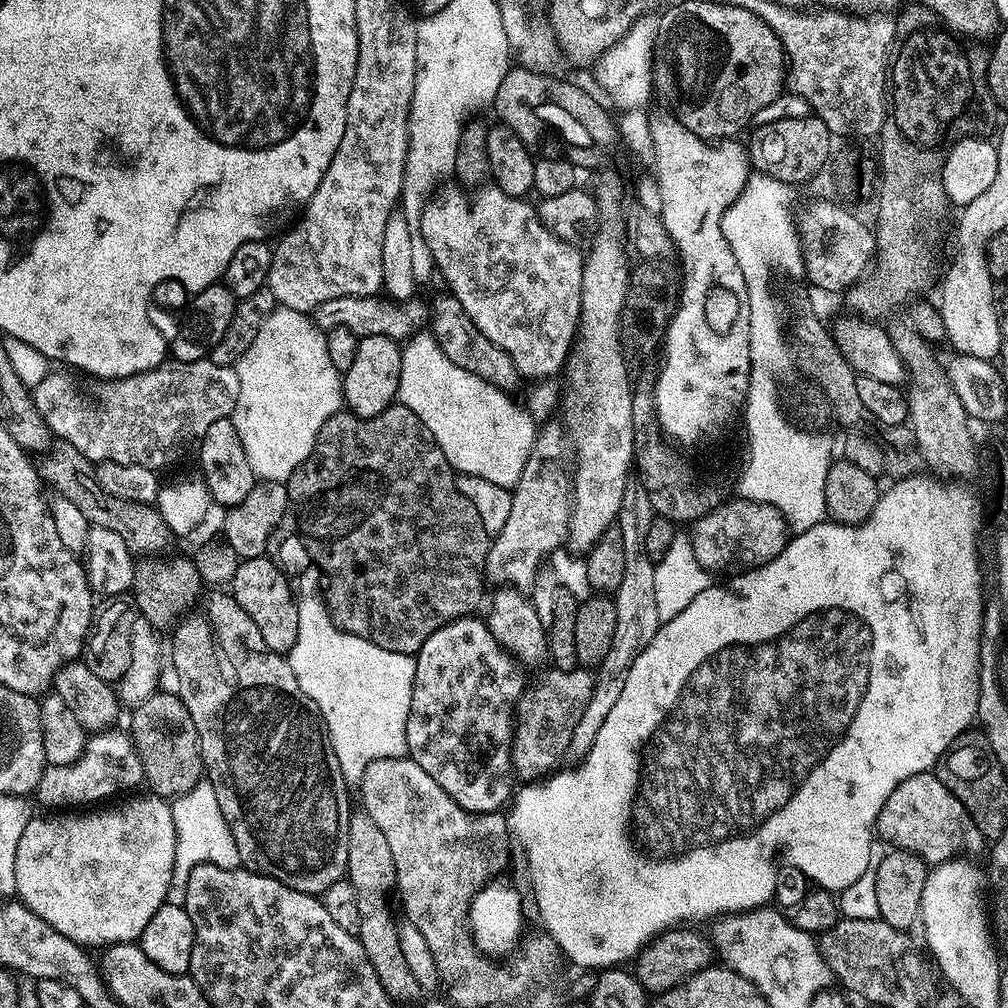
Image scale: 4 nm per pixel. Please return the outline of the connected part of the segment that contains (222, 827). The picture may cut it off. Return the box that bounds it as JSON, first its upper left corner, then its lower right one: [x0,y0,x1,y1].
[171,779,241,889]

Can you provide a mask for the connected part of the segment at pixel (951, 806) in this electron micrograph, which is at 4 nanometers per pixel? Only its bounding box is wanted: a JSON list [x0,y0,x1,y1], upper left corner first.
[874,770,986,866]

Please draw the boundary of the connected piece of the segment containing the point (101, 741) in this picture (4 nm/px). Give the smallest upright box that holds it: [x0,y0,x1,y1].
[34,730,145,810]

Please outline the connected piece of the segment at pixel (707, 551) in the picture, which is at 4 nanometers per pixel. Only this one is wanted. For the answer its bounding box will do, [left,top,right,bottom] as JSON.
[690,498,790,574]

